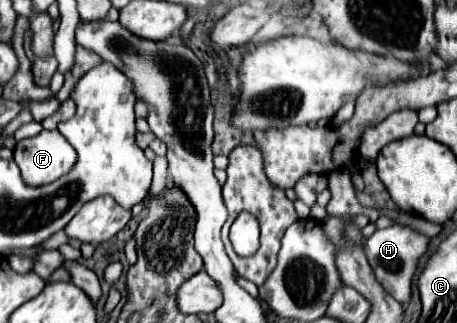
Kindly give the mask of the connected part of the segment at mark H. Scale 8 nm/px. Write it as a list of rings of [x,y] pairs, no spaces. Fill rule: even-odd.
[[[392,225],[386,229],[376,229],[374,235],[366,241],[366,257],[368,263],[378,279],[378,283],[384,287],[388,295],[398,299],[400,303],[410,301],[410,287],[412,287],[412,277],[418,267],[418,259],[422,253],[428,249],[428,237],[422,233],[416,233],[410,227],[404,225]]]

